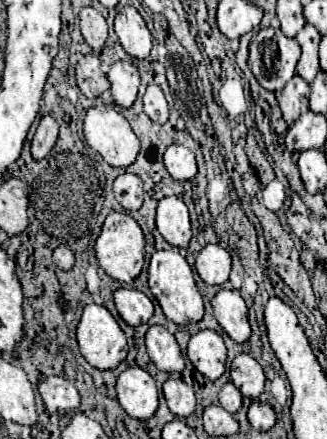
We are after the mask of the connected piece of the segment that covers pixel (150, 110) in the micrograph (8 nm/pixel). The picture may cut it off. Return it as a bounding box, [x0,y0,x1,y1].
[143,85,169,123]

